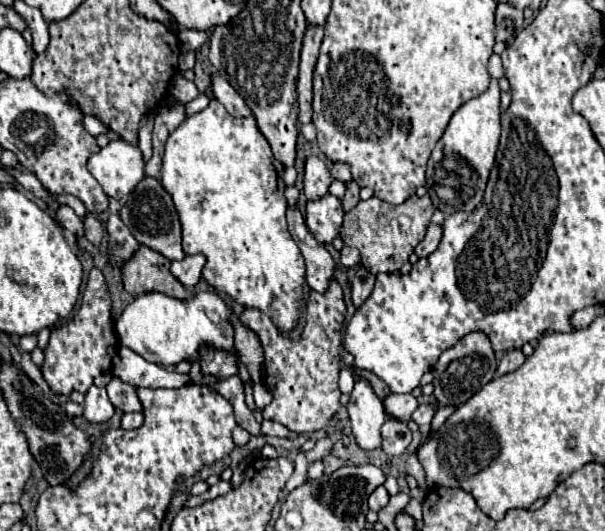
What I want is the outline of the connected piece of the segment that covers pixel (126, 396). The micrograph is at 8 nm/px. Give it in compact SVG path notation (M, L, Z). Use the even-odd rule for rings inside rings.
M111 378L111 382L107 384L107 394L109 394L109 400L113 402L113 406L123 412L141 412L143 410L135 388L121 382L119 378Z

